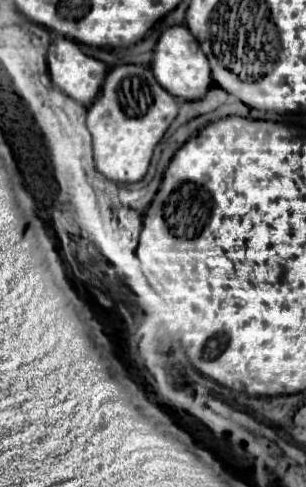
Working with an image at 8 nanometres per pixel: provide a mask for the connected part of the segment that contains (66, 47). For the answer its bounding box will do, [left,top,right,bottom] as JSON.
[48,36,106,106]

